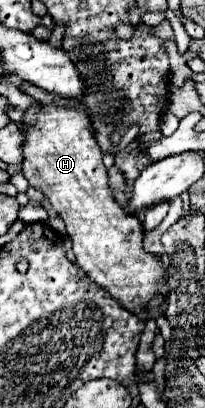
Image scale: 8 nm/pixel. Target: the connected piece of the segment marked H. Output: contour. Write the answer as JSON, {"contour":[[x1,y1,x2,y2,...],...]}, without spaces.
{"contour":[[36,104,28,108,20,126,26,128,24,144,22,144,22,172,26,180,38,188,52,208,62,216,66,222,68,236,72,240,72,250,76,254,78,266,88,272,88,278,108,290,128,312,140,314,146,310,146,304,158,296,158,290,164,286,164,270,162,262,154,256,144,252,142,238,144,230,134,214,128,214,112,196,108,186,108,174,102,164,102,152,96,144,96,138,90,130,90,120,84,112,76,110,74,106,58,106,58,104]]}

